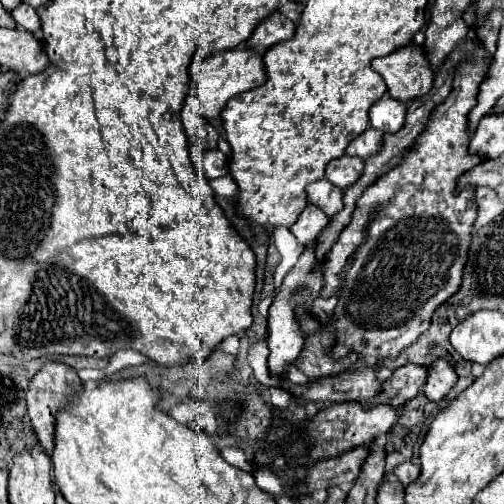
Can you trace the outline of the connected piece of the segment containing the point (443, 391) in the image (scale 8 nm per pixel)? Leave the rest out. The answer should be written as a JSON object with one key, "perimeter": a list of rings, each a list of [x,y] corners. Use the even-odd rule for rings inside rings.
{"perimeter":[[[438,359],[436,363],[432,363],[428,367],[428,381],[424,385],[424,395],[430,401],[440,403],[450,393],[450,389],[456,385],[456,381],[458,381],[458,375],[456,375],[454,367],[448,365],[446,361]]]}

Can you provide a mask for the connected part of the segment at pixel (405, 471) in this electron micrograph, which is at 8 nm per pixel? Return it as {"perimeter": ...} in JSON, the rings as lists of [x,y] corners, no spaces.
{"perimeter":[[[402,463],[402,465],[398,465],[398,467],[394,469],[394,475],[396,475],[404,485],[410,485],[410,483],[414,483],[414,481],[418,479],[420,467],[414,465],[414,463]]]}

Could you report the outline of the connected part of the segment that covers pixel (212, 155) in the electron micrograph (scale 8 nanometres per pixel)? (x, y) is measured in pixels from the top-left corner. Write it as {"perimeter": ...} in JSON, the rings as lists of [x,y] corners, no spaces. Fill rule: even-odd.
{"perimeter":[[[218,149],[208,151],[204,157],[204,175],[206,179],[218,179],[228,175],[228,157]]]}

